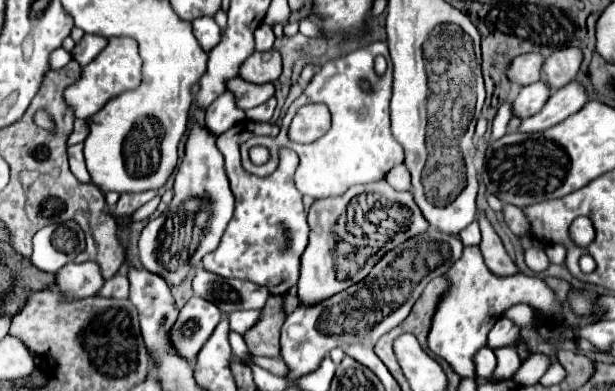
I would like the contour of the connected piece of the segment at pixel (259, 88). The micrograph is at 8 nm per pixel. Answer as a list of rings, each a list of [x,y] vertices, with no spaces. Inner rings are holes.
[[[239,77],[229,79],[227,87],[235,93],[235,101],[243,111],[257,107],[257,105],[265,103],[267,99],[271,99],[275,95],[275,85],[273,83],[251,85],[251,83],[247,83],[245,79],[239,79]]]

